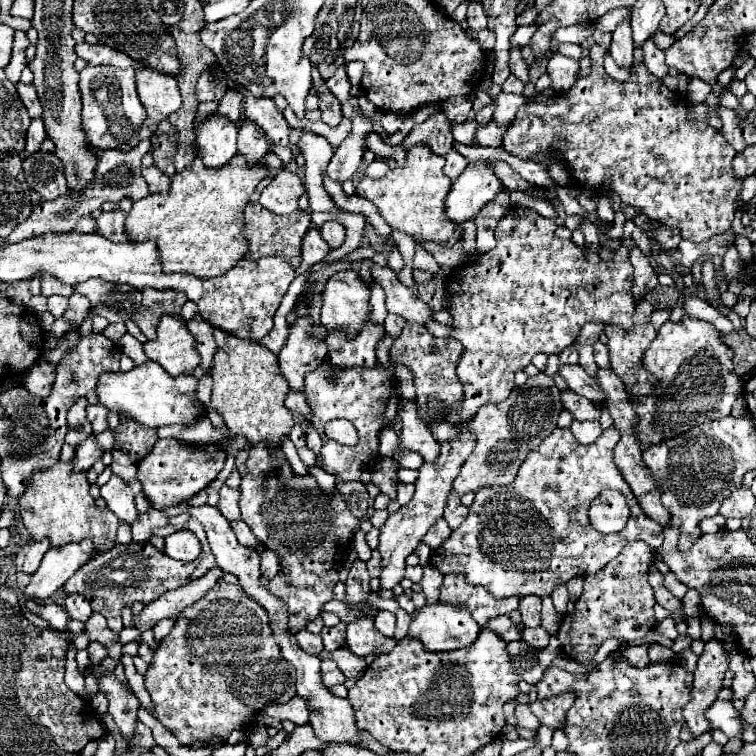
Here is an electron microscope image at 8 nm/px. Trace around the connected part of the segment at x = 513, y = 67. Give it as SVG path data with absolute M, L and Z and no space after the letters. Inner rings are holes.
M518 46L510 50L510 72L512 72L518 80L522 80L522 82L526 82L526 80L528 80L528 68L526 68L526 64L524 64L522 56L520 56Z

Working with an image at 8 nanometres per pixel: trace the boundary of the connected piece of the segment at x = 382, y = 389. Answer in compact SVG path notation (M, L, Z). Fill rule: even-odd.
M324 362L314 372L310 372L310 376L306 376L304 394L310 406L310 422L322 438L322 450L316 456L316 466L334 474L338 480L344 482L360 480L362 472L370 470L378 460L378 448L380 448L378 436L382 428L386 428L398 414L400 396L396 390L394 372L388 372L388 368L382 366L380 362L374 368L342 368L342 372L334 372L334 368L330 368L330 364ZM336 418L346 418L354 424L358 432L356 446L344 446L326 436L324 432L326 422Z

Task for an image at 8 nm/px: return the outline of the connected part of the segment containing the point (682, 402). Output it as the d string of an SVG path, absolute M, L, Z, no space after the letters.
M684 316L680 324L670 320L662 324L642 360L644 368L658 378L658 384L648 396L630 398L638 414L634 434L638 436L642 450L684 434L706 420L720 420L730 414L736 396L742 392L742 382L734 374L732 356L734 354L722 342L720 332L708 322Z

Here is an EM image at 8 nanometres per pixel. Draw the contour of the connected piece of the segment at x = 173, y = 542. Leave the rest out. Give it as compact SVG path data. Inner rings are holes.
M178 530L164 538L164 554L168 554L174 560L192 562L198 558L202 546L194 532L190 530Z

